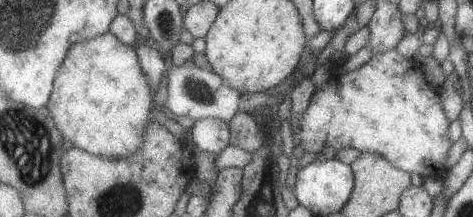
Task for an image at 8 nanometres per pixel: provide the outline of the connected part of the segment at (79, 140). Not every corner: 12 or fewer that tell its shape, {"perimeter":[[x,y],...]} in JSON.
{"perimeter":[[109,30],[69,50],[47,108],[114,163],[154,120],[135,48]]}

